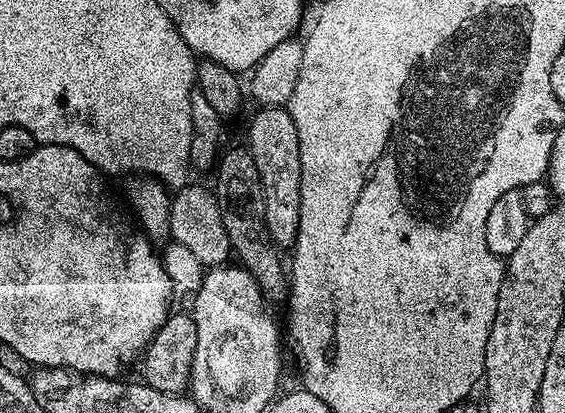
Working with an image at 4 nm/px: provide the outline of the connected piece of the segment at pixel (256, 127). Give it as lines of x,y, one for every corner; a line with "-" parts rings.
266,106
257,111
248,126
246,145
254,156
258,180
262,180
266,228
277,247
291,248
296,245
298,216
302,208
302,156
298,144
298,128
294,128
294,120
283,106

